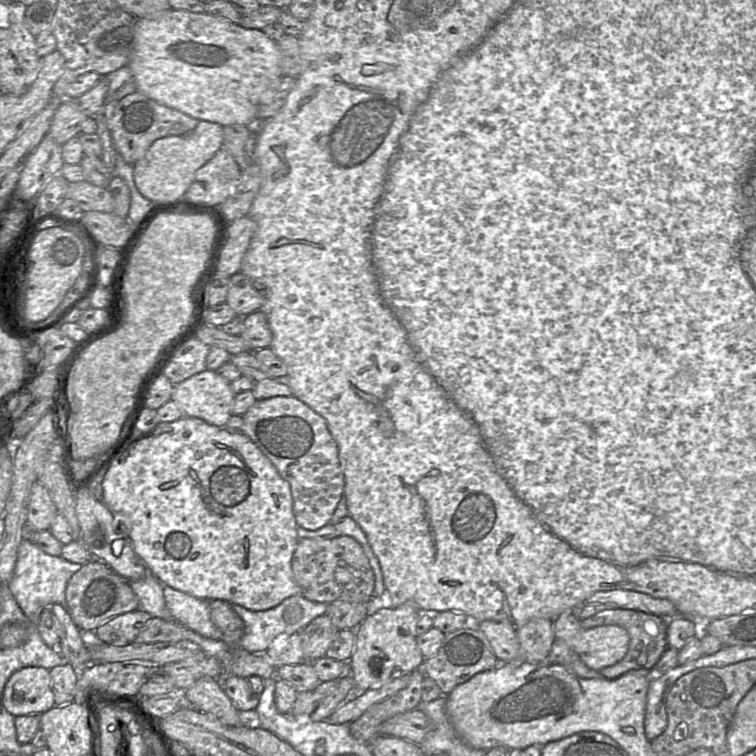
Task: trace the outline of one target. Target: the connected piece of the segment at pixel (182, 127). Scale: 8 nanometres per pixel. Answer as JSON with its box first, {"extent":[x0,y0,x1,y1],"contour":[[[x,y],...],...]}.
{"extent":[111,90,198,165],"contour":[[[137,90],[123,97],[116,105],[111,118],[111,135],[120,156],[127,163],[134,165],[145,155],[155,140],[166,136],[190,133],[195,129],[198,121],[196,118],[161,104]]]}

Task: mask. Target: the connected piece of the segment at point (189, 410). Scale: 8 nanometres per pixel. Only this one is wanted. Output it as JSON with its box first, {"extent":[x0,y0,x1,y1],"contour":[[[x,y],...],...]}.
{"extent":[171,370,234,427],"contour":[[[204,370],[174,385],[171,399],[188,417],[226,427],[234,398],[231,382],[213,370]]]}

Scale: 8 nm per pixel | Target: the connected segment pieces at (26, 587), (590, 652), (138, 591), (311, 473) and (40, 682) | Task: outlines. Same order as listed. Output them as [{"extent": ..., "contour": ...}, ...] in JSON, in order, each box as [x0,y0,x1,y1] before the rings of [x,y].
[{"extent":[8,538,82,625],"contour":[[[22,538],[14,574],[8,586],[30,623],[37,625],[43,609],[52,607],[53,604],[60,604],[67,610],[66,587],[68,581],[82,566],[78,563],[69,562],[61,556],[46,554],[32,541]]]},{"extent":[553,610,629,671],"contour":[[[577,610],[561,613],[553,621],[555,639],[563,640],[589,668],[596,671],[612,666],[624,658],[629,646],[629,635],[624,628],[618,625],[602,625],[584,629],[580,621]]]},{"extent":[128,574,175,620],"contour":[[[148,574],[142,579],[128,580],[128,582],[139,600],[139,609],[148,612],[152,617],[175,620],[166,605],[163,584],[154,574]]]},{"extent":[242,395,344,530],"contour":[[[293,395],[256,400],[242,417],[243,433],[258,446],[276,467],[281,477],[290,484],[297,526],[308,530],[318,530],[327,525],[344,494],[344,473],[340,453],[327,421]]]},{"extent":[2,667,56,717],"contour":[[[25,667],[14,672],[5,685],[2,703],[15,717],[42,715],[52,709],[56,704],[50,670]]]}]

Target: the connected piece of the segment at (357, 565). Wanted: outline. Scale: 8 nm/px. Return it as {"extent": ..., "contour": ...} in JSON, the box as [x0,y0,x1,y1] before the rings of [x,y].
{"extent":[291,536,374,604],"contour":[[[351,536],[299,539],[291,566],[301,595],[311,601],[327,604],[335,600],[367,603],[374,598],[373,569],[362,546]]]}

